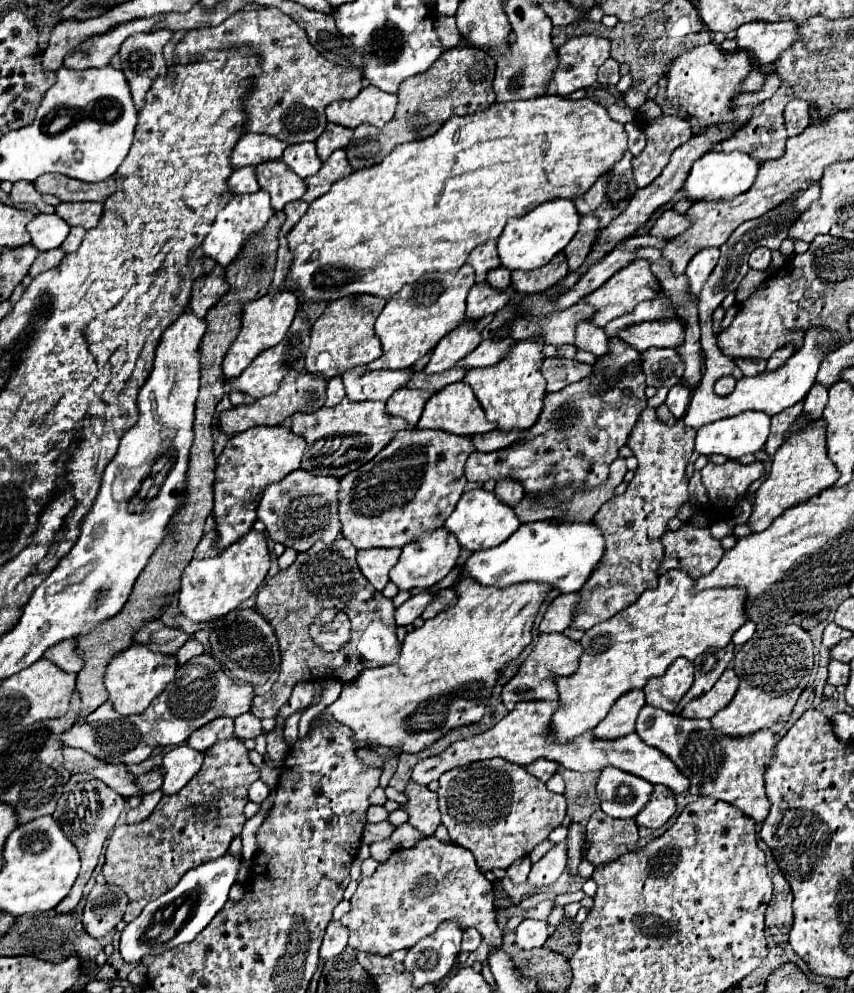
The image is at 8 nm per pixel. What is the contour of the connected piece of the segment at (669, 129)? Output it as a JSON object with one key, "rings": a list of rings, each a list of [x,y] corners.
{"rings":[[[638,111],[636,123],[646,133],[646,147],[638,157],[632,159],[634,181],[638,187],[646,187],[664,171],[672,151],[692,137],[692,125],[682,115],[664,113],[652,121],[642,121]]]}

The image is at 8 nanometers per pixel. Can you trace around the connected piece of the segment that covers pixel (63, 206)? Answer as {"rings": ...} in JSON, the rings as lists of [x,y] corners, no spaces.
{"rings":[[[60,203],[56,213],[70,225],[92,229],[102,217],[102,203]]]}

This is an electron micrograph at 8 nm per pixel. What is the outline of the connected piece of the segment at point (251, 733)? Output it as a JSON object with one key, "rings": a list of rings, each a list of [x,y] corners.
{"rings":[[[252,713],[238,715],[234,721],[236,721],[236,731],[234,731],[234,735],[236,735],[238,739],[256,739],[256,737],[262,733],[260,719],[254,717]]]}

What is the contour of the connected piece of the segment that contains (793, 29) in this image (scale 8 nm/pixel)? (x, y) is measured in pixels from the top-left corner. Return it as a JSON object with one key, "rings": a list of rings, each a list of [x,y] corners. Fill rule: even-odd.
{"rings":[[[750,21],[736,31],[736,43],[740,51],[750,51],[750,57],[760,63],[768,65],[778,59],[782,49],[790,47],[798,37],[796,23],[778,21],[778,23],[764,23],[764,21]]]}

